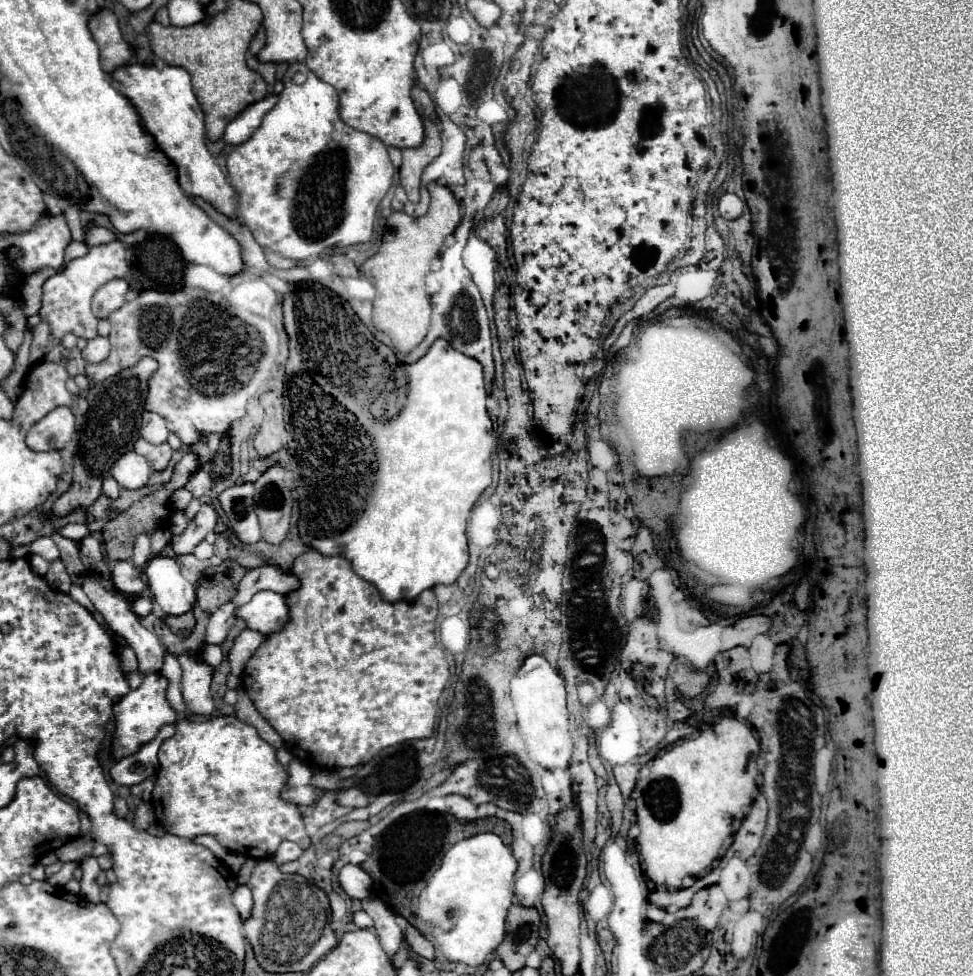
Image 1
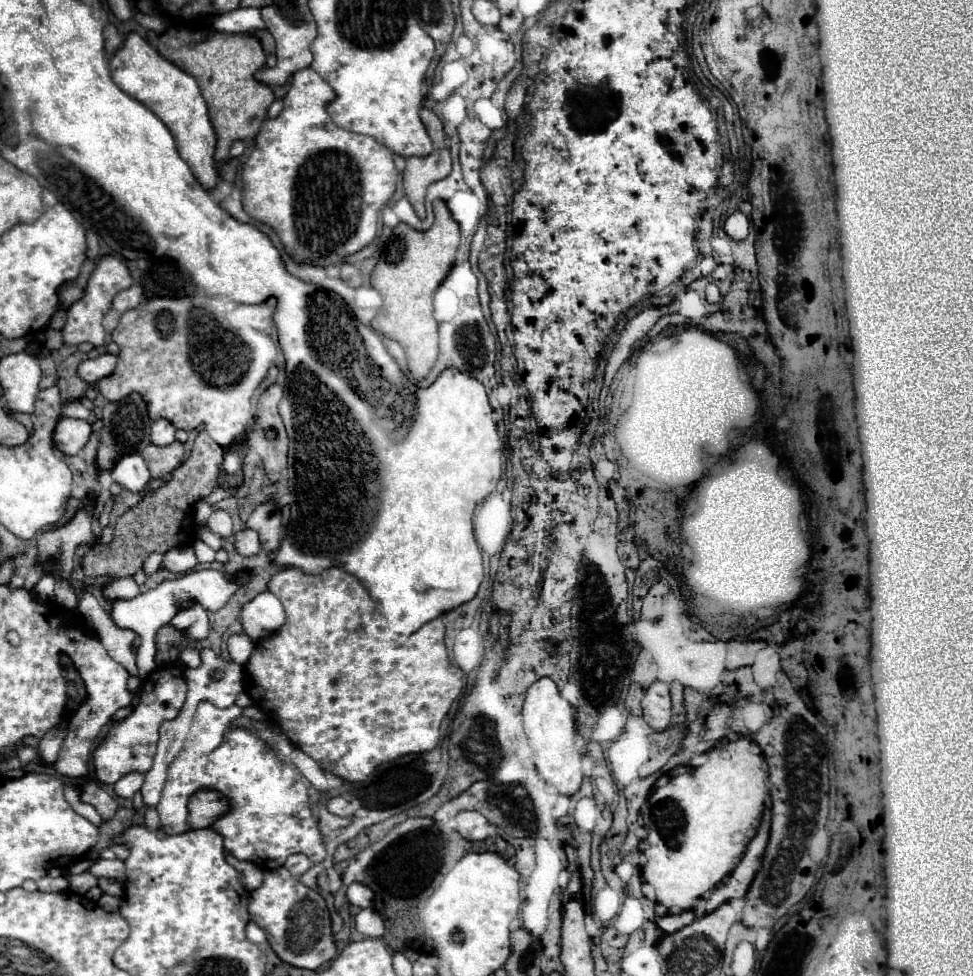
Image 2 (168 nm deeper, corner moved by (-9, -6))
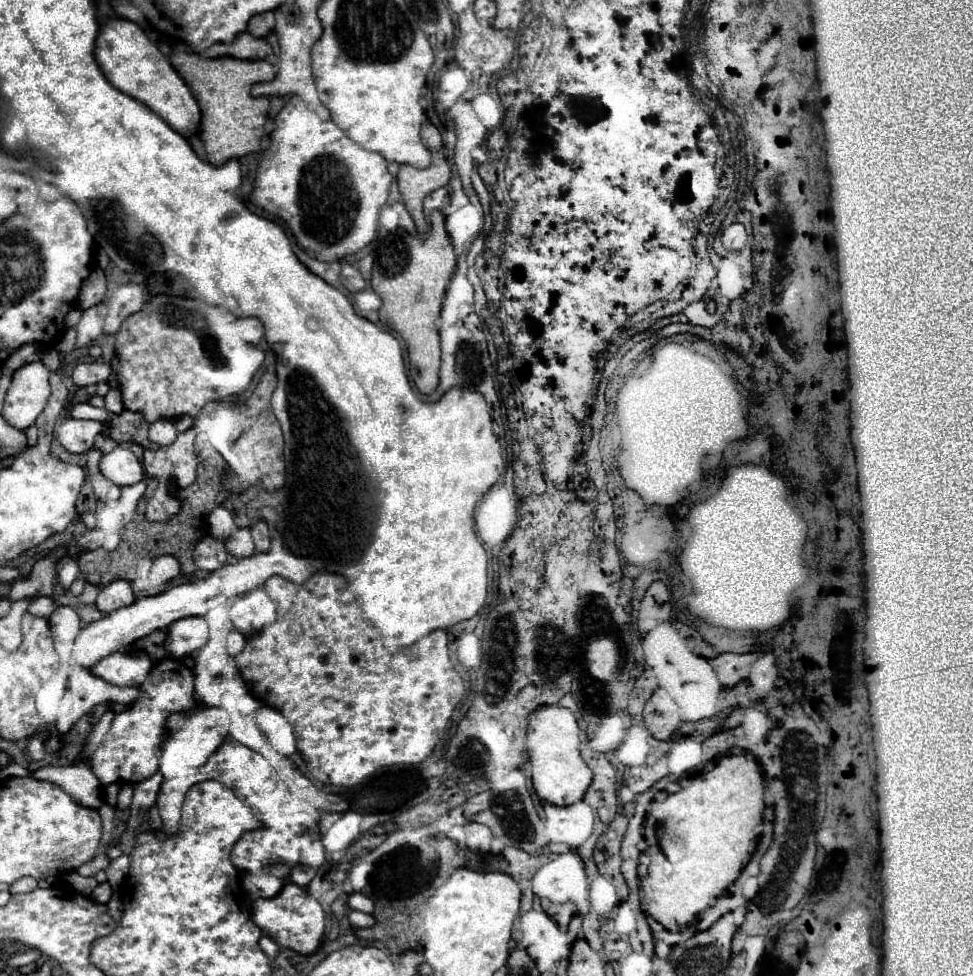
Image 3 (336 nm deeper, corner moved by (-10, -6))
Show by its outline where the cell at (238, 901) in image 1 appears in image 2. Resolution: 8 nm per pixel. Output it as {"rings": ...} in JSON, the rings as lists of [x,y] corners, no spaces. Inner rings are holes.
{"rings":[[[254,922],[248,924],[248,928],[246,928],[246,936],[248,936],[250,942],[254,942],[254,944],[264,944],[264,942],[266,942],[266,934],[264,934],[264,930],[258,928],[258,926],[254,926]]]}

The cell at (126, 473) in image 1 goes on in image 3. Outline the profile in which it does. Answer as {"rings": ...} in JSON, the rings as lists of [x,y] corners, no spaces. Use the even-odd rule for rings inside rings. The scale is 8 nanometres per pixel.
{"rings":[[[121,444],[113,452],[103,454],[99,468],[111,482],[115,482],[121,488],[137,484],[145,478],[139,458],[127,446],[121,446]]]}

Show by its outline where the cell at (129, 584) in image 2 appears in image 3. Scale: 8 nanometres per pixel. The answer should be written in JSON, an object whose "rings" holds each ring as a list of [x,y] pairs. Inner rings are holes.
{"rings":[[[113,580],[111,584],[103,586],[97,596],[97,608],[105,614],[109,614],[121,606],[129,606],[131,602],[135,602],[135,594],[127,580]]]}

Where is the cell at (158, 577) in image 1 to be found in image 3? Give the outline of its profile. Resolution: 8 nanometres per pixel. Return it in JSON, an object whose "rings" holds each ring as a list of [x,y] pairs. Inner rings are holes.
{"rings":[[[201,616],[193,618],[181,618],[179,622],[173,622],[167,630],[165,648],[175,656],[183,658],[185,654],[193,654],[209,640],[207,624]]]}

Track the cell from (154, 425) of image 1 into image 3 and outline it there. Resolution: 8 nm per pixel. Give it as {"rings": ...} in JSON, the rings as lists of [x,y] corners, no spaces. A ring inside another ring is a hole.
{"rings":[[[157,420],[149,426],[149,440],[159,446],[169,446],[177,438],[175,424],[171,420]]]}

